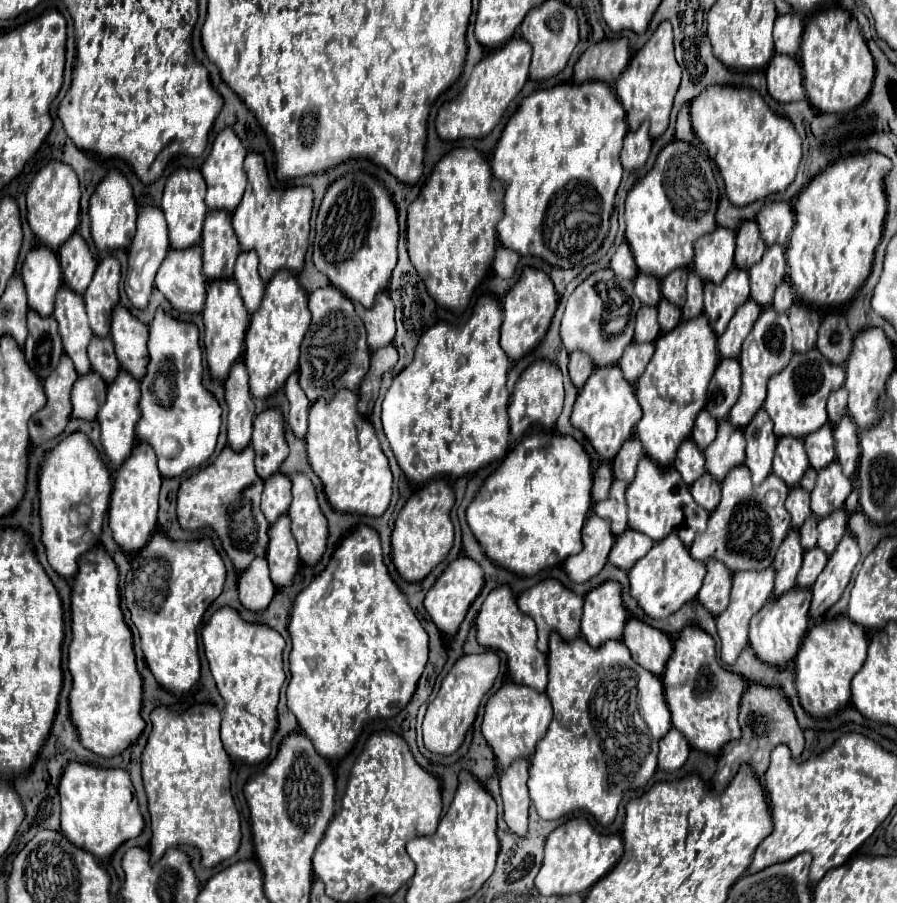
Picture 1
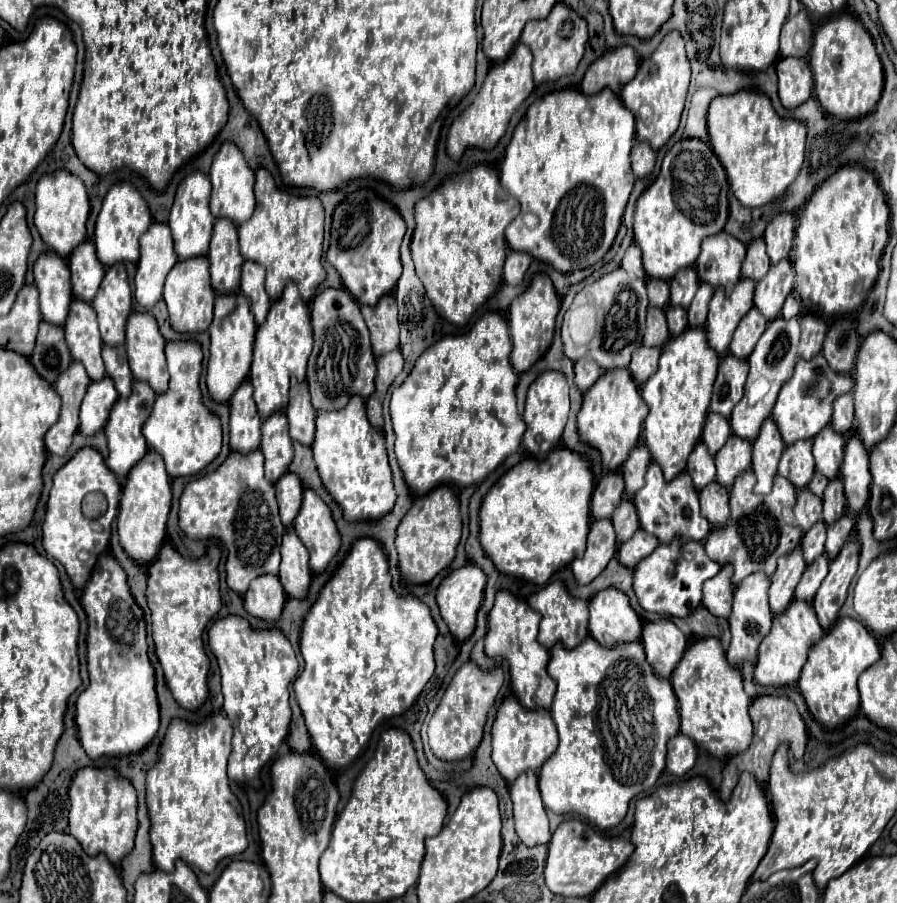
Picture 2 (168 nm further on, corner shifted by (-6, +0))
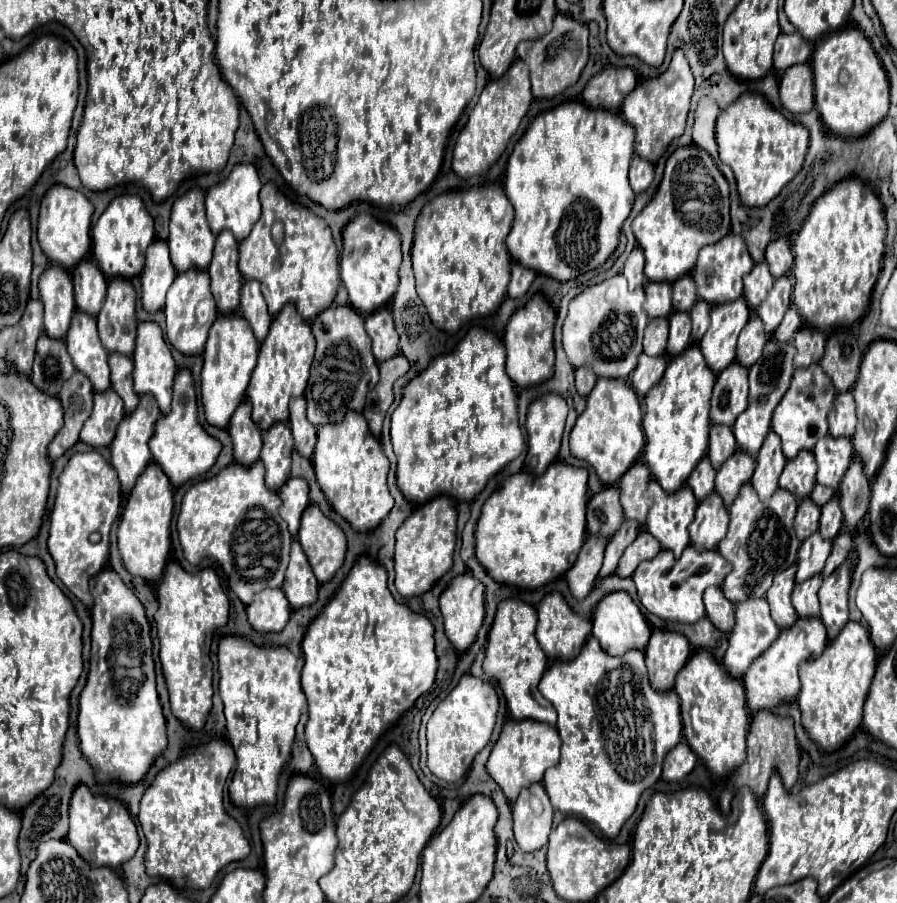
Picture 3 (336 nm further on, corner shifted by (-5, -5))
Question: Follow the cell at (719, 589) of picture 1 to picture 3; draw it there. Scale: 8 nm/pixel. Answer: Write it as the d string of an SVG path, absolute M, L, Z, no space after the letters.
M708 588L704 592L704 604L706 604L706 616L710 622L722 630L732 632L734 628L734 604L722 594L720 588Z

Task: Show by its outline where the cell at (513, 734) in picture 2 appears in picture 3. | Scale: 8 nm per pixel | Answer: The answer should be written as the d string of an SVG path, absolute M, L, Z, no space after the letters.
M532 720L510 722L504 726L496 746L492 748L486 762L486 770L494 778L494 782L502 788L504 796L510 802L516 802L520 790L528 788L534 782L542 782L546 768L558 764L558 758L560 758L560 736L556 728Z

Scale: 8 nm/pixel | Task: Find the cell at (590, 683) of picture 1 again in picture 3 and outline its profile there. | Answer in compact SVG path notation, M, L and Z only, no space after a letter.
M594 636L588 638L588 642L584 644L582 652L574 658L574 660L566 660L566 662L554 662L546 674L542 676L540 680L540 692L546 700L550 700L558 712L558 722L556 722L556 728L558 728L558 734L560 734L560 740L562 740L562 756L560 756L560 762L552 768L546 770L544 774L544 788L550 796L550 802L554 804L556 810L564 812L564 814L570 814L570 816L578 816L578 818L584 818L592 824L598 826L598 830L608 836L608 838L616 838L620 828L624 826L624 822L634 814L636 806L638 806L638 800L642 796L642 792L650 786L656 784L656 780L660 778L662 774L662 760L666 756L666 752L670 748L674 748L674 744L678 744L682 740L682 720L680 720L680 700L678 700L678 694L672 690L672 692L656 692L650 688L650 682L648 682L648 674L646 674L646 664L644 664L644 652L640 650L628 650L622 658L620 656L610 656L606 654L598 640Z

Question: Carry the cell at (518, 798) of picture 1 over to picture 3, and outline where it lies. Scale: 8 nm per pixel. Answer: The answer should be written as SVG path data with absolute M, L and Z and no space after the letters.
M532 784L520 792L518 800L512 804L512 816L514 836L524 852L534 852L548 844L552 814L554 810L542 784Z

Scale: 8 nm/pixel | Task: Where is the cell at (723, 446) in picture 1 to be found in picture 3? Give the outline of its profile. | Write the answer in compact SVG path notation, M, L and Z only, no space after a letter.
M736 450L734 456L730 456L730 460L726 460L726 464L722 464L716 472L716 492L722 496L724 504L730 506L734 502L734 498L738 496L740 488L750 482L752 474L754 474L756 462L748 452Z

